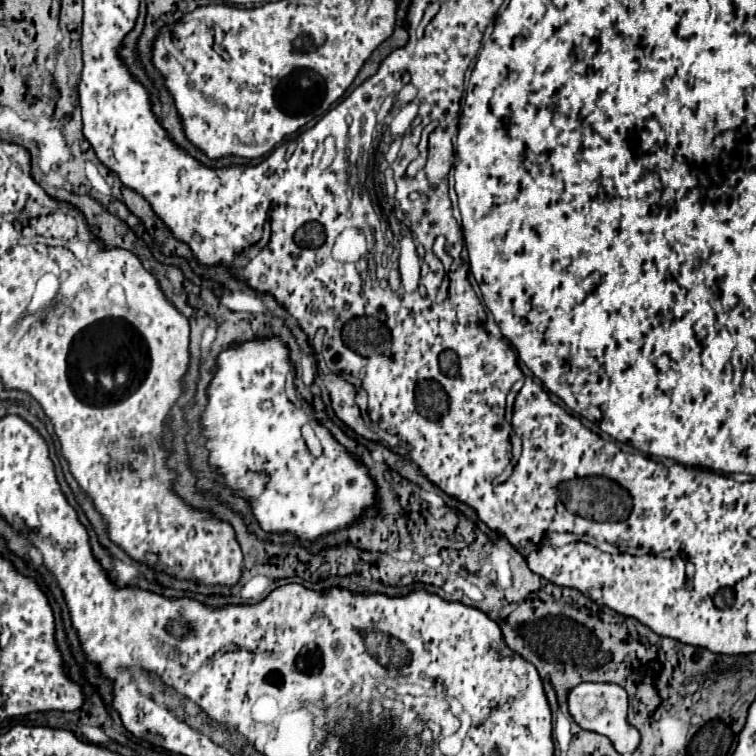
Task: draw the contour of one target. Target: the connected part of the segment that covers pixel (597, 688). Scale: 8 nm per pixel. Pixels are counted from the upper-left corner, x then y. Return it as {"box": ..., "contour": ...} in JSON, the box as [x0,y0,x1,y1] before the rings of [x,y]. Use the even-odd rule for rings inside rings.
{"box":[569,683,637,745],"contour":[[[579,683],[569,693],[569,713],[581,729],[605,735],[617,745],[625,745],[629,737],[633,739],[633,735],[637,735],[633,725],[627,723],[627,693],[623,687],[613,683]]]}

